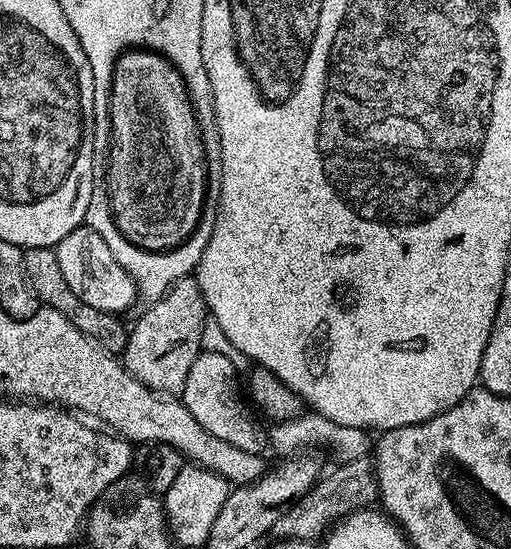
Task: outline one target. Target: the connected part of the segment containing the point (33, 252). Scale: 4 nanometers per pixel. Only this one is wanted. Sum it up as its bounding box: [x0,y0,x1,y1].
[24,248,128,357]

